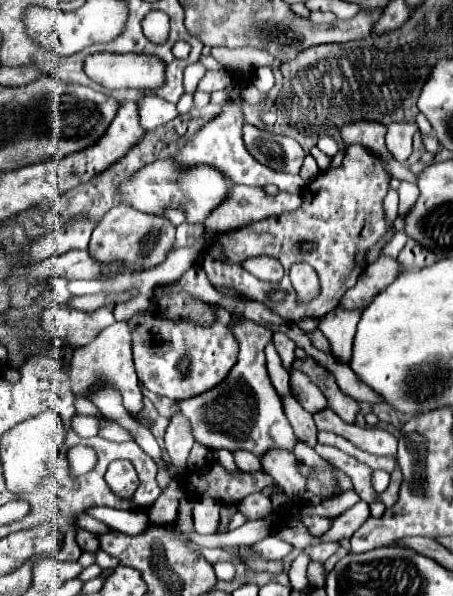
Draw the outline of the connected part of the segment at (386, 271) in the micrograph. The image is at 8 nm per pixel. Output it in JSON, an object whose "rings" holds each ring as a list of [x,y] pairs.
{"rings":[[[380,256],[376,264],[364,268],[364,272],[358,278],[356,286],[346,292],[346,296],[342,298],[340,304],[344,308],[358,308],[358,306],[362,306],[366,300],[372,300],[390,282],[394,282],[398,272],[400,272],[400,266],[398,266],[396,260]]]}

